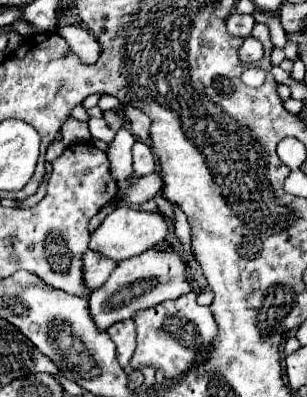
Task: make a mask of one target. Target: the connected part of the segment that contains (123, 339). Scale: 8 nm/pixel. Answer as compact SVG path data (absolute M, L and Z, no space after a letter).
M131 320L115 322L113 326L107 328L107 334L117 346L117 360L121 364L121 368L125 368L133 356L133 350L135 350L135 326L133 326L133 322Z

